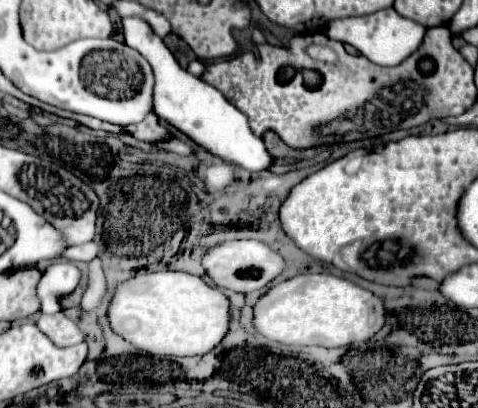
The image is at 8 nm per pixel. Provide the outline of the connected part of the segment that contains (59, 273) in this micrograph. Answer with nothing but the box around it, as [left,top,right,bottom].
[39,263,81,309]

